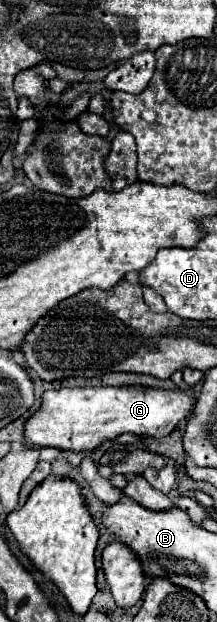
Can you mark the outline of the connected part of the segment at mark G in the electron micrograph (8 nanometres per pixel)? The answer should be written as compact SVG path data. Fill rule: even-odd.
M60 388L44 392L42 408L26 422L24 436L34 446L58 446L70 452L96 450L104 440L114 440L124 432L136 436L164 438L192 416L196 398L192 388Z

